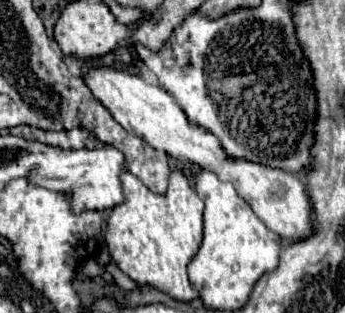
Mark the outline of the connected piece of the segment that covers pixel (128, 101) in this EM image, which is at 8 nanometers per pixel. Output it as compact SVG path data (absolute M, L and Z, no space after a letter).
M96 68L88 72L84 80L94 96L112 112L112 116L118 120L118 124L124 126L126 132L142 138L156 150L164 150L171 160L180 162L180 168L184 168L182 165L186 166L186 163L198 164L200 168L214 172L220 180L230 182L236 192L250 204L254 214L282 240L300 240L312 232L312 208L306 196L304 180L298 174L264 166L246 158L232 158L226 154L220 140L212 132L188 120L184 110L166 90L144 82L136 74L114 68Z

